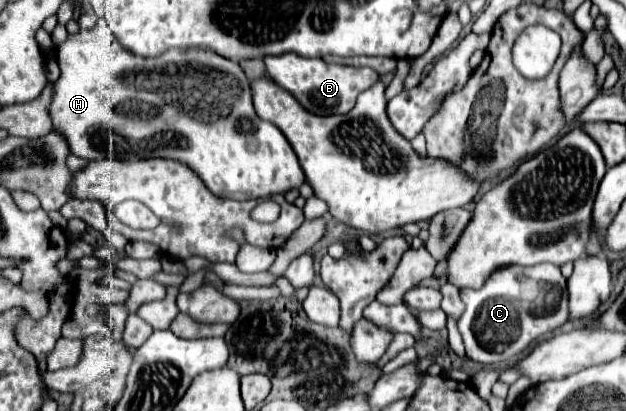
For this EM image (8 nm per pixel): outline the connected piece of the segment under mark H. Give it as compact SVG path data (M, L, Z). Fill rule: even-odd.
M99 19L93 29L79 29L79 33L69 35L57 47L57 59L59 59L59 67L61 67L61 77L53 85L53 97L51 97L51 103L49 103L49 117L53 121L53 129L59 129L59 133L63 133L63 137L67 137L67 145L69 145L73 155L83 157L87 161L97 161L97 159L107 159L107 157L115 157L115 159L121 159L121 161L135 161L135 159L149 159L149 157L177 159L181 163L187 163L195 173L199 173L199 177L205 181L205 185L215 195L229 197L229 199L239 199L239 201L261 199L261 197L269 197L269 195L275 195L275 193L287 193L291 189L299 189L305 183L305 173L303 173L301 165L297 163L297 155L291 149L285 135L273 123L261 121L257 117L257 113L253 109L253 103L251 103L251 87L249 87L249 81L247 81L243 69L235 61L221 57L213 49L203 49L203 47L169 49L167 53L159 55L159 61L157 61L157 57L155 59L135 57L135 53L127 53L127 49L123 49L119 45L119 41L115 41L111 29L107 27L107 21Z

